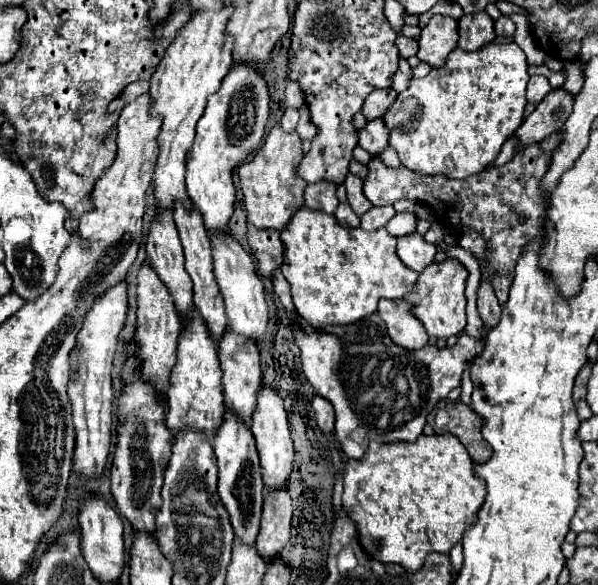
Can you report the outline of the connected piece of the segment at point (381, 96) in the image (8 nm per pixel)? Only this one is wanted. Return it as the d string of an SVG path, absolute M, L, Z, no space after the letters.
M386 87L386 89L376 89L372 91L366 99L364 99L364 105L362 105L362 113L364 117L370 121L370 119L376 119L376 117L382 117L386 107L390 107L390 103L394 103L396 99L396 91L392 87Z

